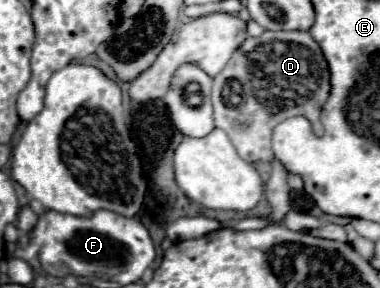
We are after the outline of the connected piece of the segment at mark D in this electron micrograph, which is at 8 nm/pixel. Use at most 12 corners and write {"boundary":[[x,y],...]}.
{"boundary":[[305,30],[247,38],[213,78],[215,126],[247,162],[319,122],[327,60]]}

